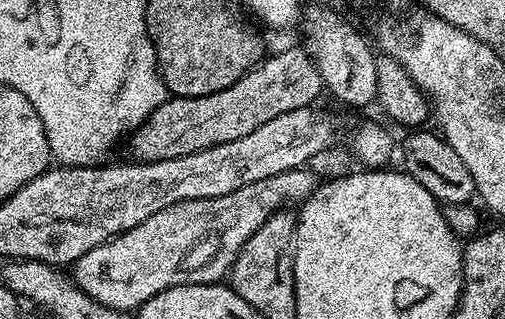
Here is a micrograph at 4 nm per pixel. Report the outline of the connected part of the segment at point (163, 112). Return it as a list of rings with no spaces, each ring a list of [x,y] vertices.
[[[304,47],[285,48],[282,52],[266,55],[261,63],[239,82],[231,82],[227,90],[219,90],[215,94],[203,94],[202,96],[173,96],[161,103],[155,111],[148,116],[143,123],[128,137],[129,148],[133,151],[132,159],[137,162],[151,160],[170,160],[187,154],[195,154],[199,150],[207,150],[211,146],[219,146],[223,142],[235,142],[235,138],[243,138],[263,122],[271,122],[271,118],[279,118],[279,114],[287,114],[287,110],[299,110],[310,107],[317,95],[323,92],[321,75],[313,64],[313,57]]]

